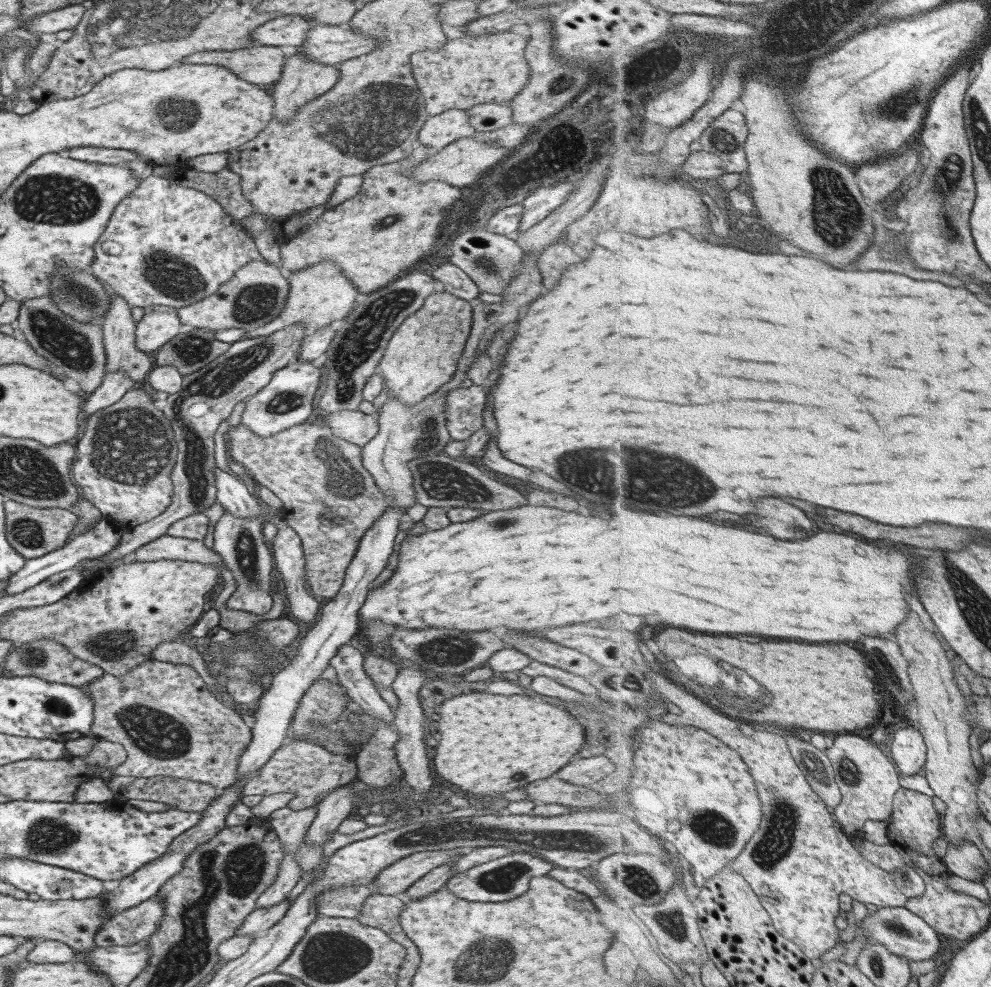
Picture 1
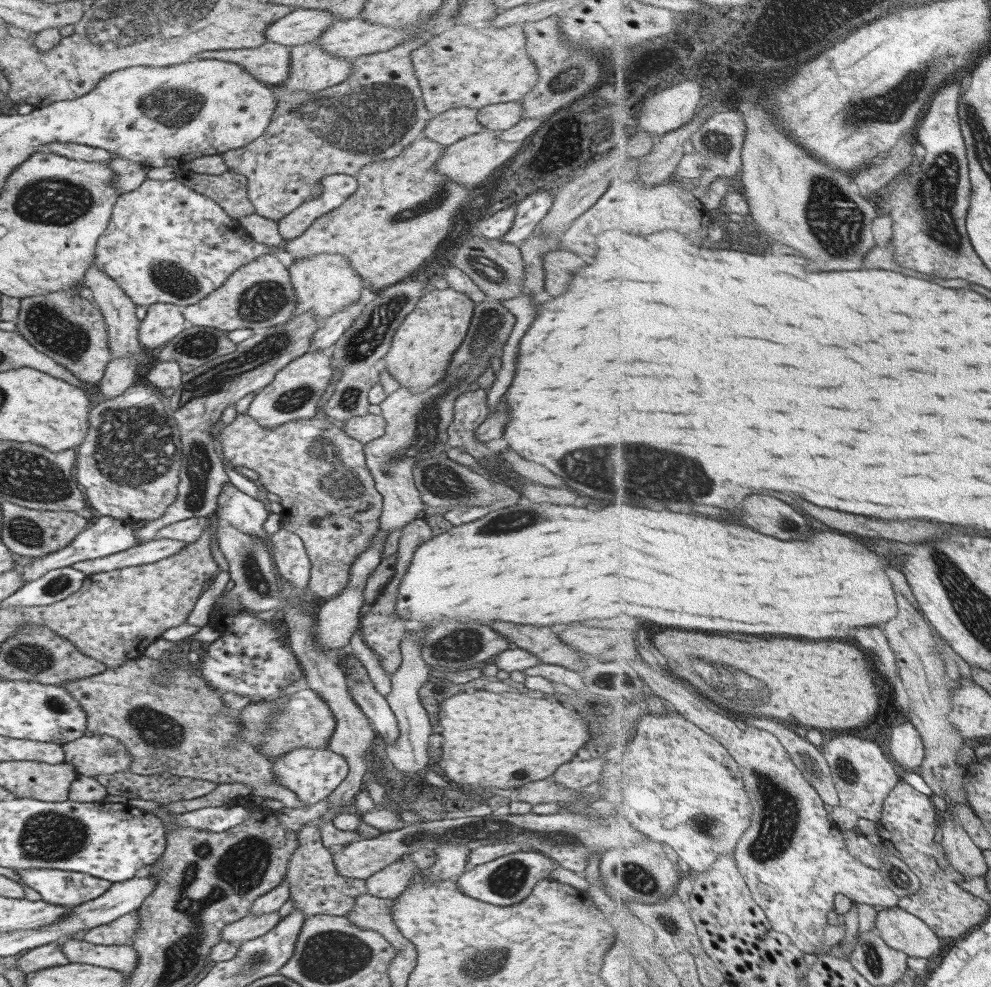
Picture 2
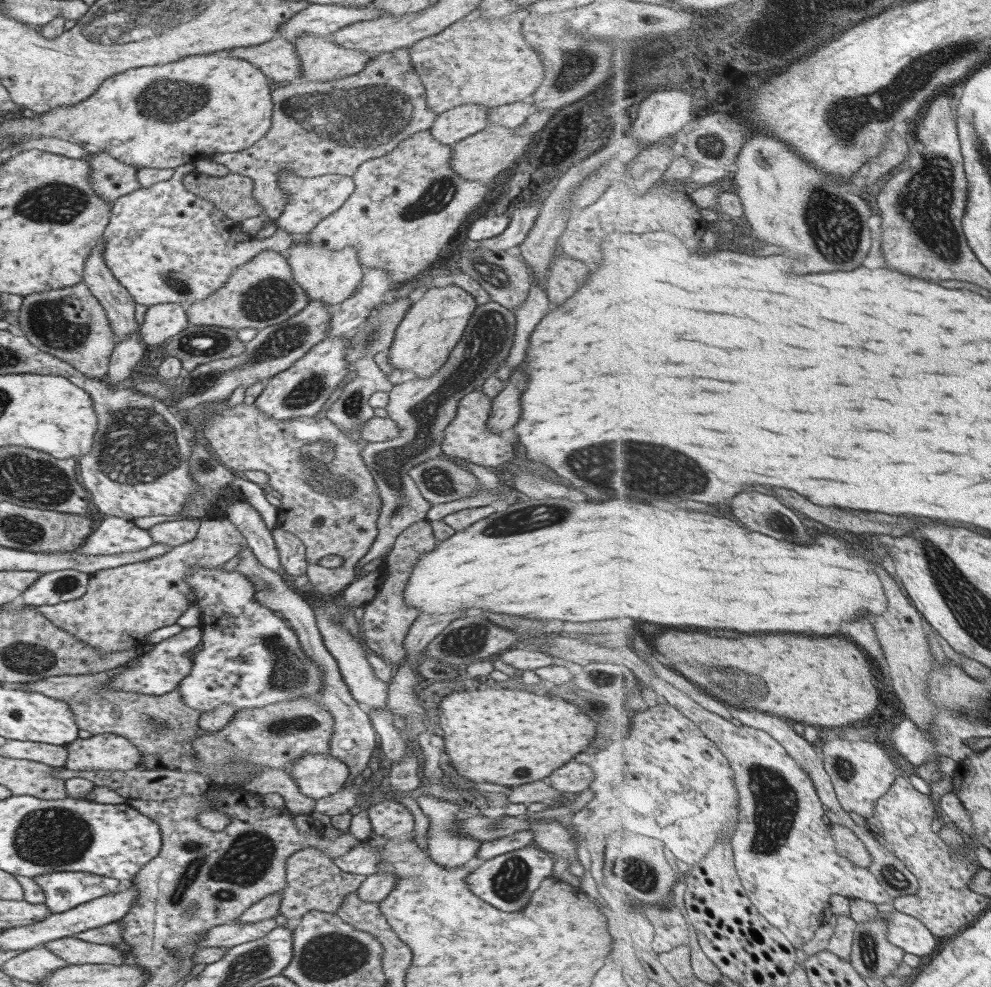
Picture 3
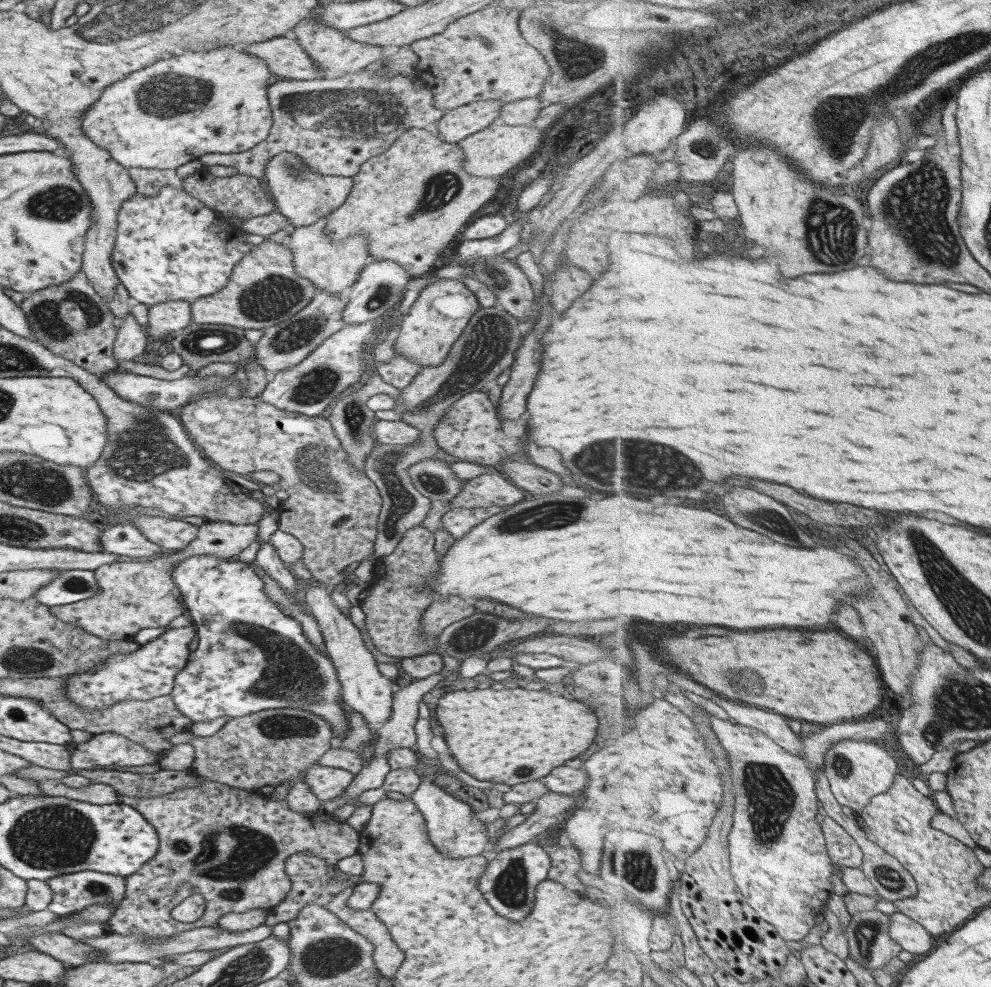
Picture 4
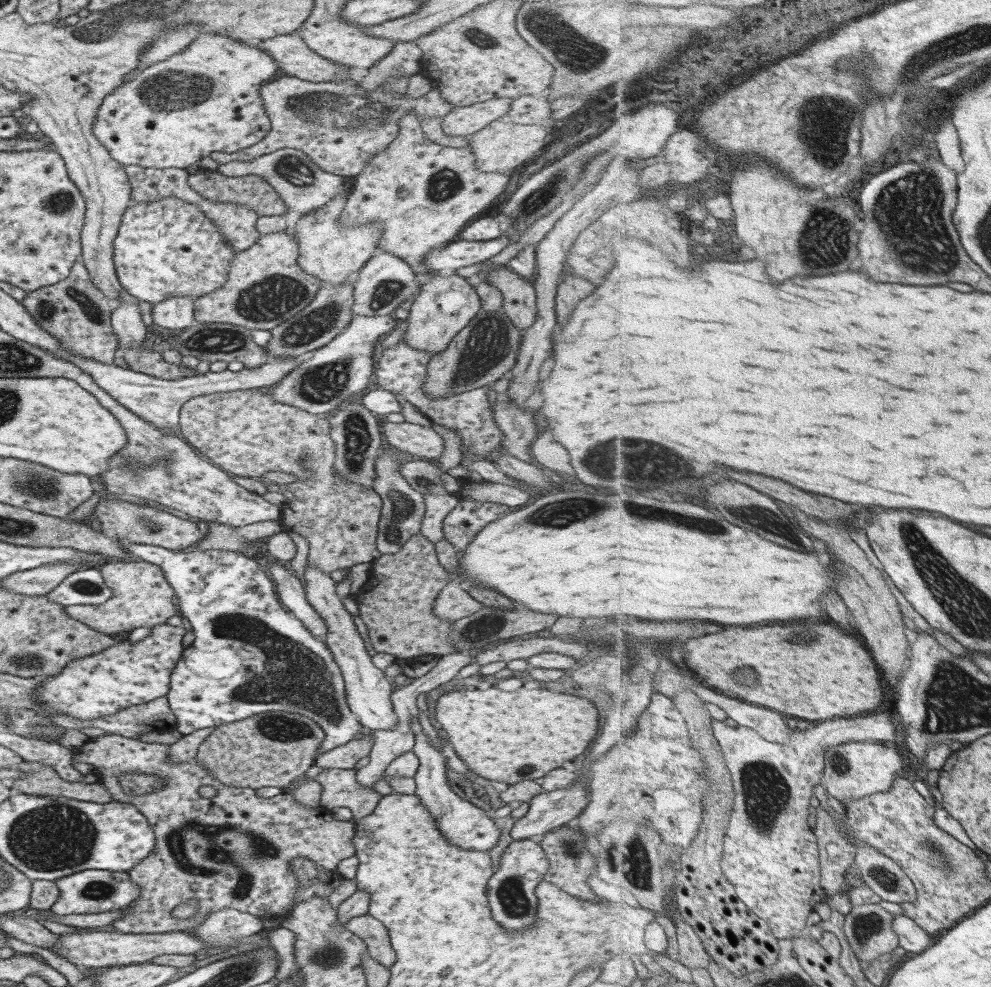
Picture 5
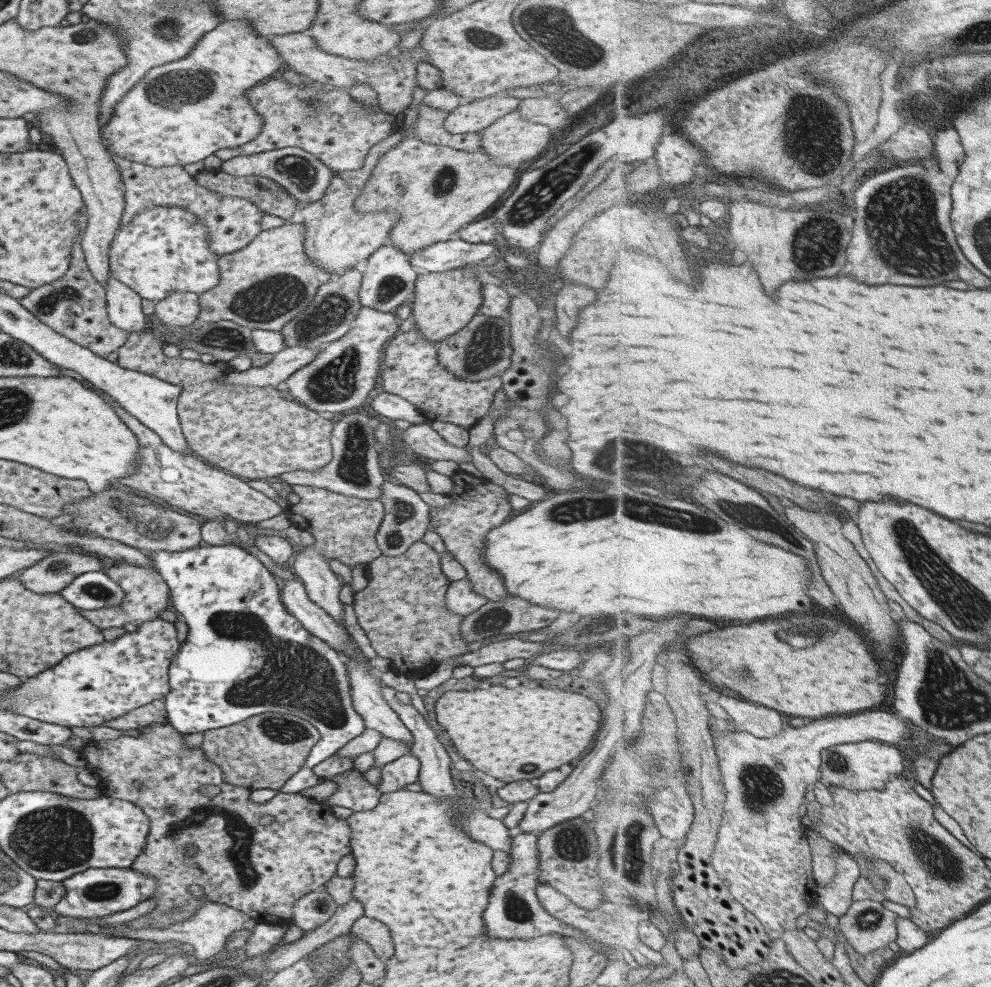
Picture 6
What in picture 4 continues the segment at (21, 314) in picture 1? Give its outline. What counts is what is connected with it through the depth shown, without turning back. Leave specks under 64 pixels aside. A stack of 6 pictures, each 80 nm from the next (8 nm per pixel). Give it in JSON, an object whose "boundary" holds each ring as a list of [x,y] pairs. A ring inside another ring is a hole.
{"boundary":[[[81,270],[61,285],[26,294],[19,304],[29,323],[29,338],[91,374],[114,370],[116,362],[112,357],[112,344],[116,321],[98,296]]]}

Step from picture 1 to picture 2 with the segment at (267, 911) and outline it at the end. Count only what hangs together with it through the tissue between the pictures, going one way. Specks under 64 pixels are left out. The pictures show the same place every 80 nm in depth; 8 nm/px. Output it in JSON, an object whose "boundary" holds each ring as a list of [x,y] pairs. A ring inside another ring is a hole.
{"boundary":[[[277,912],[255,916],[247,913],[243,918],[224,926],[220,932],[220,941],[242,943],[263,936],[280,919]]]}

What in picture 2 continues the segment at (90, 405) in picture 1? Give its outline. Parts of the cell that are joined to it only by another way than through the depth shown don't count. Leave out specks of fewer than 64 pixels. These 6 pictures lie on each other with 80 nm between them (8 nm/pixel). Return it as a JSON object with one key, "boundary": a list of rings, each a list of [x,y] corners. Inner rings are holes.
{"boundary":[[[122,356],[110,360],[97,384],[99,395],[103,400],[117,397],[125,389],[134,385],[135,374],[134,358]]]}

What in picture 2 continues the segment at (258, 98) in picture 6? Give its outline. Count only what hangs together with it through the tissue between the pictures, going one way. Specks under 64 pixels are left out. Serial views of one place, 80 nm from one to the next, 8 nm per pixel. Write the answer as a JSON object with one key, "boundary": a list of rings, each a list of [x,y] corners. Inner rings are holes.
{"boundary":[[[425,32],[413,35],[405,44],[355,57],[350,62],[350,73],[345,80],[319,92],[273,88],[276,107],[263,134],[246,145],[221,154],[229,171],[242,174],[247,179],[246,195],[254,206],[254,212],[263,218],[277,221],[310,200],[319,191],[317,182],[324,176],[346,174],[355,177],[366,164],[395,158],[408,143],[419,138],[431,114],[424,108],[409,53],[435,34]]]}

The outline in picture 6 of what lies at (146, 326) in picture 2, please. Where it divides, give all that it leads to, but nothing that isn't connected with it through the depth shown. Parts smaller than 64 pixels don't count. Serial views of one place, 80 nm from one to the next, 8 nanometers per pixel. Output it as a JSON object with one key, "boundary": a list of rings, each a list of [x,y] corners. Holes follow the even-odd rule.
{"boundary":[[[172,293],[155,302],[153,313],[162,325],[187,329],[199,314],[197,299],[194,293]]]}

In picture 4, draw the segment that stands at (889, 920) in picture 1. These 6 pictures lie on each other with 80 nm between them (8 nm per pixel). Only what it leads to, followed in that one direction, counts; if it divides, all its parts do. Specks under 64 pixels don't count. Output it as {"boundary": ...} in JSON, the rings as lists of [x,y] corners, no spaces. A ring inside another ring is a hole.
{"boundary":[[[901,912],[890,915],[890,933],[904,950],[913,954],[928,954],[933,947],[933,935],[927,932],[919,922]]]}

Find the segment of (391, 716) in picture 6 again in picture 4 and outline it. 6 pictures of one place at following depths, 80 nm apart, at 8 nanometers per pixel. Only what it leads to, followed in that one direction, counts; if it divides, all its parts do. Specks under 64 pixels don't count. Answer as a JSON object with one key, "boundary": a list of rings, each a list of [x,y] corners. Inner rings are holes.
{"boundary":[[[315,581],[305,592],[303,603],[316,620],[319,635],[322,637],[326,648],[324,651],[328,654],[328,659],[334,666],[344,704],[359,712],[365,719],[365,724],[376,728],[385,724],[390,717],[395,680],[387,679],[377,671],[373,654],[363,645],[361,634],[351,623],[349,617],[345,617],[331,601],[329,597],[330,590],[325,587],[325,584]]]}

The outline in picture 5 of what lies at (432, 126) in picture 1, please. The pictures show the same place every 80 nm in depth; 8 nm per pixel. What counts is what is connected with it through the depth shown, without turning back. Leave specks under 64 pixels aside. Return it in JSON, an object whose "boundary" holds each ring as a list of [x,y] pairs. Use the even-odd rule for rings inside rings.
{"boundary":[[[491,98],[473,106],[452,108],[440,117],[442,131],[447,136],[465,136],[485,128],[492,120],[509,113],[511,100],[509,98]]]}

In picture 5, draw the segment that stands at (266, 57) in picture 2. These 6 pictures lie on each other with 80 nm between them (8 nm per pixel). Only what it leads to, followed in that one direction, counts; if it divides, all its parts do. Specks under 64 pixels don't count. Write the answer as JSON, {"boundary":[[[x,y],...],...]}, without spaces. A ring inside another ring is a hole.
{"boundary":[[[295,32],[252,45],[257,45],[261,51],[275,60],[277,66],[288,76],[295,76],[307,82],[335,82],[349,79],[347,74],[351,68],[335,64],[315,54]]]}

